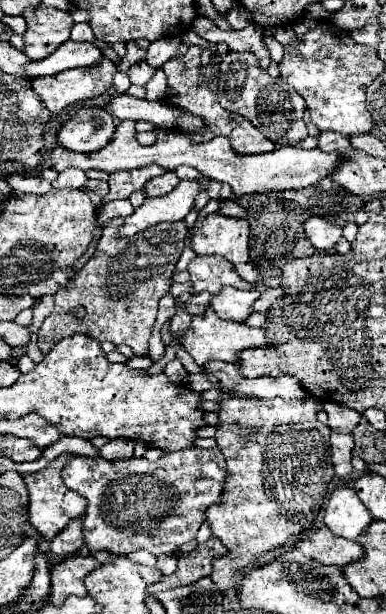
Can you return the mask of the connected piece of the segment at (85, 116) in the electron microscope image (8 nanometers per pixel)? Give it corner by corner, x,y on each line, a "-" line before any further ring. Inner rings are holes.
83,106
57,132
61,146
73,152
101,150
115,132
111,114
101,106

